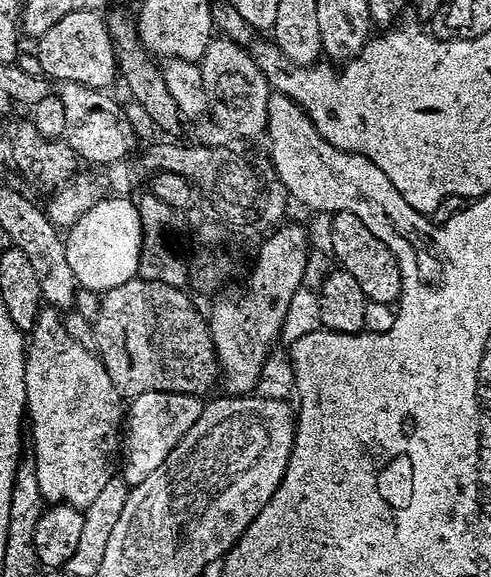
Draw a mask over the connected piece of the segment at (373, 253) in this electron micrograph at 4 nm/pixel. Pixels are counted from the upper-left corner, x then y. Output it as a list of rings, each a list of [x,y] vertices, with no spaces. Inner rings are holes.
[[[337,212],[332,216],[332,249],[331,255],[335,263],[345,272],[349,272],[362,286],[362,294],[373,304],[395,305],[403,293],[403,280],[400,264],[396,256],[386,246],[386,242],[374,238],[373,232],[362,222],[362,218],[354,218],[354,214]]]

